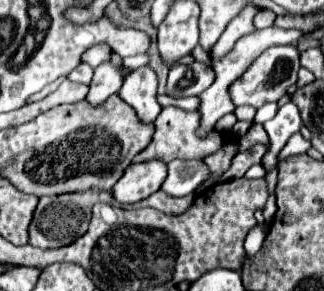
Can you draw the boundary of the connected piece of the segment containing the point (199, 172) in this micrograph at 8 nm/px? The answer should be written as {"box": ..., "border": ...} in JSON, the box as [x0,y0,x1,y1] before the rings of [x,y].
{"box":[161,160,207,196],"border":[[[173,160],[167,164],[167,168],[169,172],[161,190],[169,192],[169,196],[187,196],[195,192],[195,188],[207,176],[207,168],[201,160]]]}

